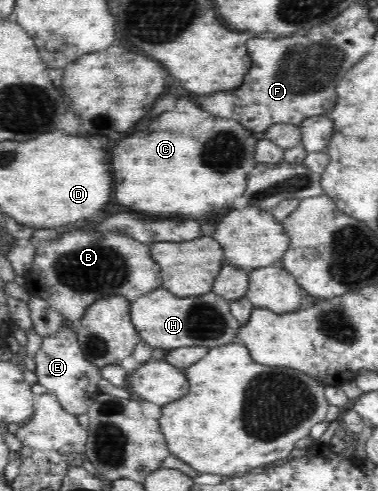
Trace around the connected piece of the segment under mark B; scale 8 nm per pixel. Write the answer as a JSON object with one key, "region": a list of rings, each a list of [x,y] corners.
{"region":[[[71,230],[57,240],[71,242],[35,246],[33,264],[22,281],[31,297],[43,298],[69,322],[76,323],[85,307],[102,295],[120,294],[132,301],[161,285],[160,268],[151,258],[148,245],[128,233]]]}

